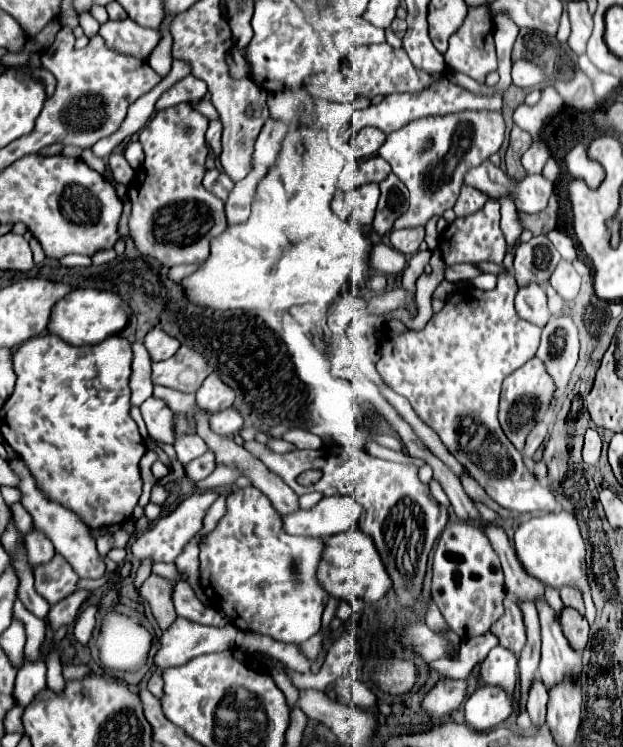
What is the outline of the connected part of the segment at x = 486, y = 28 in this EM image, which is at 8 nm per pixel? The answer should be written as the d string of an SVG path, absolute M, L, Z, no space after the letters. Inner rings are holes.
M487 5L469 9L469 15L463 27L451 35L449 49L445 51L443 57L449 67L453 67L455 71L467 73L469 77L477 79L477 83L483 83L485 75L497 69L497 57L495 57L495 45L493 45L493 21L487 13Z

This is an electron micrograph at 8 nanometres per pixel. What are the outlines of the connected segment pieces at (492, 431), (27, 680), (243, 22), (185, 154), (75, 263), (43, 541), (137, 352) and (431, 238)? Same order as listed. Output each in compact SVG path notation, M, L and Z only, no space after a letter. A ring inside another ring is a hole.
M499 275L497 279L499 281L493 291L479 291L471 285L457 289L445 303L443 311L433 315L423 331L407 331L397 339L383 337L377 373L389 389L397 391L411 403L417 417L439 435L449 453L457 457L457 461L469 471L469 475L485 489L485 493L495 503L519 513L547 513L555 511L553 493L543 487L525 467L521 453L509 443L509 439L505 439L505 433L501 431L501 425L497 421L501 383L507 375L511 375L535 357L541 329L517 315L513 305L517 293L515 277Z
M27 657L23 659L21 669L17 671L17 681L15 681L17 705L29 705L31 699L47 687L45 673L47 673L47 667L43 659L37 659L37 661Z
M245 1L243 11L229 21L233 39L235 39L235 45L237 45L239 49L243 49L245 45L249 45L249 41L251 41L251 37L253 37L251 15L253 15L253 3L251 3L251 1Z
M179 103L153 115L149 125L139 131L139 143L145 149L145 163L129 185L133 213L129 219L131 239L141 253L147 253L163 265L205 263L211 239L227 229L223 201L203 187L205 159L209 153L205 131L209 119L193 109L191 103Z
M65 255L59 259L63 267L89 267L91 259L87 255Z
M33 531L33 533L25 535L25 547L27 547L27 559L29 559L31 567L49 561L55 553L53 543L41 531Z
M143 341L131 343L133 349L133 373L129 377L131 387L131 405L139 407L151 393L153 393L153 381L151 381L151 357L143 345Z
M432 217L425 226L425 242L428 245L428 249L434 251L439 246L439 233L436 228L436 224L439 217Z

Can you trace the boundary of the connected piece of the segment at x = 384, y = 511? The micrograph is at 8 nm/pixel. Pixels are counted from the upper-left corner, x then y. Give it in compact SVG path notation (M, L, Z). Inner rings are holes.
M249 441L245 443L255 457L259 457L269 471L279 475L297 495L319 491L323 495L351 495L359 505L365 507L365 517L361 519L359 527L369 533L379 549L379 555L387 567L387 573L393 581L393 591L399 597L403 607L411 607L415 597L421 593L425 567L429 551L433 549L435 541L443 533L449 513L433 499L429 485L419 481L419 469L413 463L393 463L371 457L369 453L355 449L355 447L321 447L317 451L291 451L291 453L271 453L265 449L263 443ZM307 469L323 471L319 483L311 487L301 487L297 483L297 475Z

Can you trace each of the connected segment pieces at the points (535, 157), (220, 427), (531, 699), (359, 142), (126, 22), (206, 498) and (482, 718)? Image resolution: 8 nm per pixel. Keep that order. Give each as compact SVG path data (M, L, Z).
M531 145L525 155L523 155L523 167L527 173L541 173L541 169L545 167L547 159L551 157L551 151L547 149L547 145Z
M225 409L219 413L211 415L211 431L217 435L225 435L225 437L233 437L237 431L241 431L243 427L243 419L239 415L239 411L235 409Z
M535 679L527 697L527 713L531 715L533 725L539 727L545 725L545 705L547 705L547 689L541 683L541 679Z
M369 126L353 136L353 145L359 151L359 157L375 155L386 140L386 134L380 129Z
M109 19L101 25L99 35L103 37L109 49L139 57L139 59L147 59L161 39L159 31L145 29L133 23L131 19L121 19L121 21Z
M209 489L197 491L191 497L187 497L173 513L169 513L167 517L161 517L155 525L151 525L151 529L145 531L145 533L149 533L149 557L153 557L153 561L175 563L175 559L181 555L181 551L187 547L187 543L203 529L203 519L217 497L219 497L219 493L209 491Z
M479 687L469 701L465 701L467 725L475 731L489 731L509 719L515 711L515 703L517 695L505 691L503 687Z

